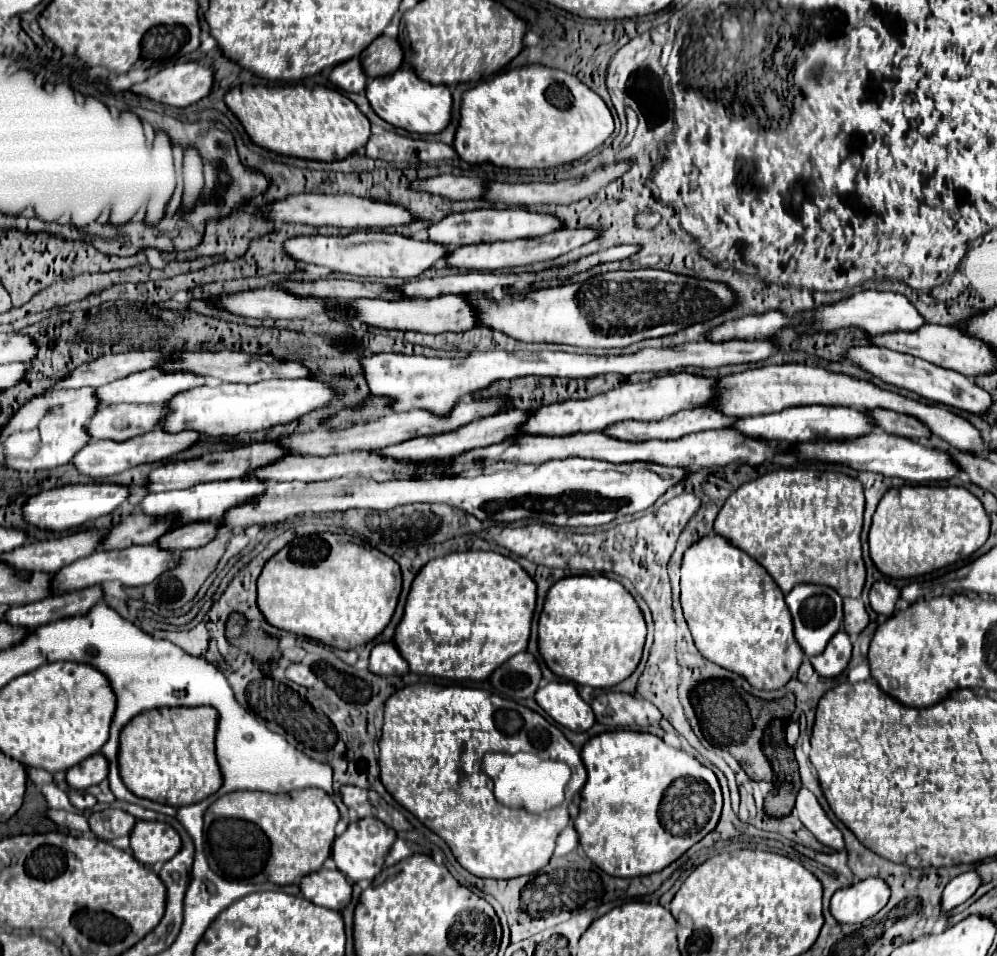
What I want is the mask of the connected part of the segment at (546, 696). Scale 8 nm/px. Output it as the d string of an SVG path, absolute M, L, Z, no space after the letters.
M552 681L536 691L536 703L562 727L588 731L596 719L592 707L578 695L574 683Z

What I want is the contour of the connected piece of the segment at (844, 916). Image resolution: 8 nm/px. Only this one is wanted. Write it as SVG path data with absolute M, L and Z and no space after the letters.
M868 877L832 895L830 911L840 923L862 923L876 915L890 899L890 887L880 877Z

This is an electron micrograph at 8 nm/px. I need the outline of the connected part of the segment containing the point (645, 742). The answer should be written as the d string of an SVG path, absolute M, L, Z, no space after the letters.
M608 731L582 747L588 781L582 789L580 813L574 827L584 853L596 867L614 877L638 877L662 871L692 845L714 831L722 813L722 791L712 769L700 765L680 749L668 747L660 737L636 731Z

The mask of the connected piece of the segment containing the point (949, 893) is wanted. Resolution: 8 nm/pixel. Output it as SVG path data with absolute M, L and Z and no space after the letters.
M968 871L968 873L962 873L962 875L954 877L954 879L946 885L946 889L944 889L944 893L942 893L940 909L942 909L942 911L952 911L952 909L956 909L956 907L962 905L964 901L968 901L978 887L980 887L980 879L978 879L978 875L976 875L974 871Z

